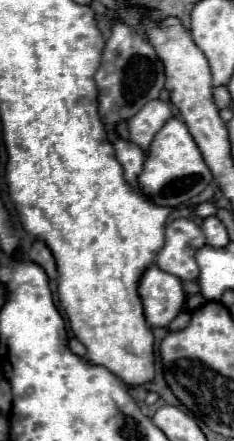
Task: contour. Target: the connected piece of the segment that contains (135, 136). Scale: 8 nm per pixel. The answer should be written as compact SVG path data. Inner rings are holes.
M154 99L148 101L142 111L138 111L130 121L128 121L128 131L132 143L136 143L144 153L150 149L150 141L154 139L154 133L162 129L162 125L172 117L172 109L166 101Z

